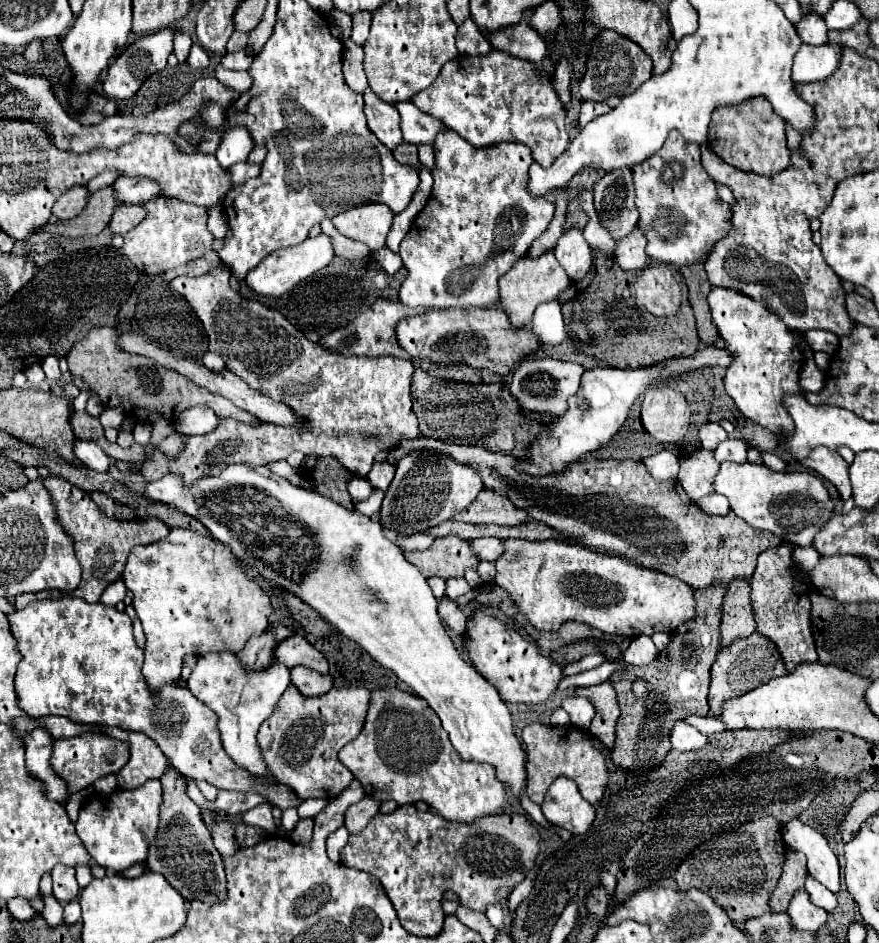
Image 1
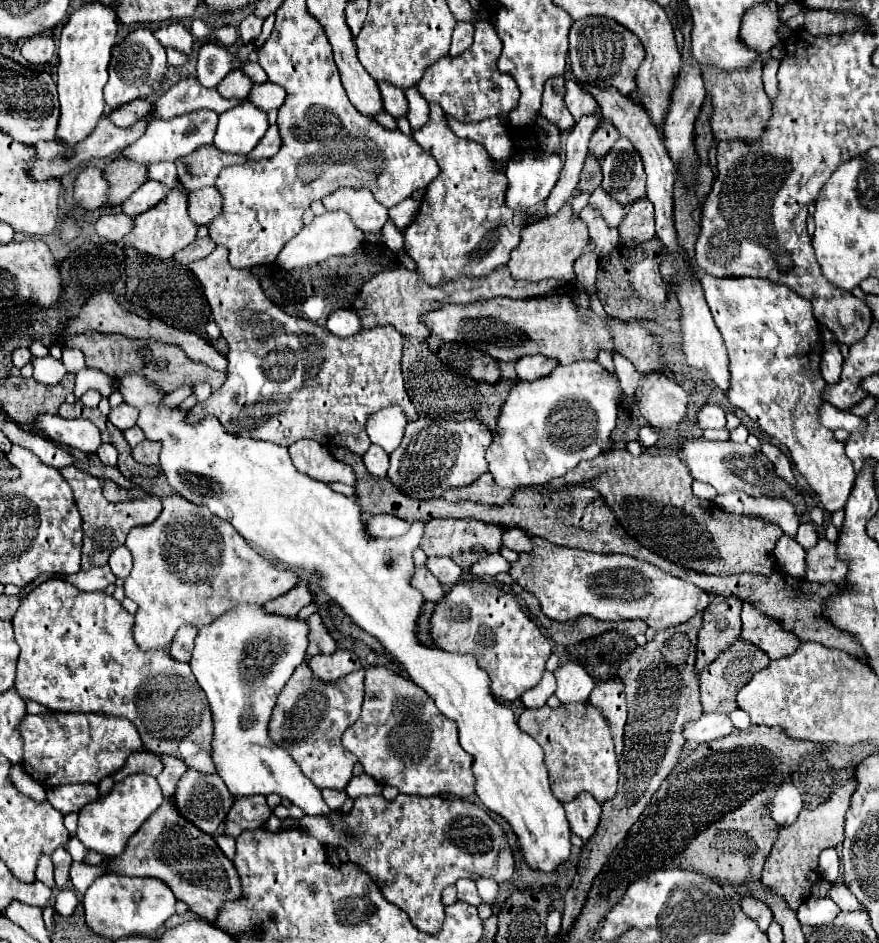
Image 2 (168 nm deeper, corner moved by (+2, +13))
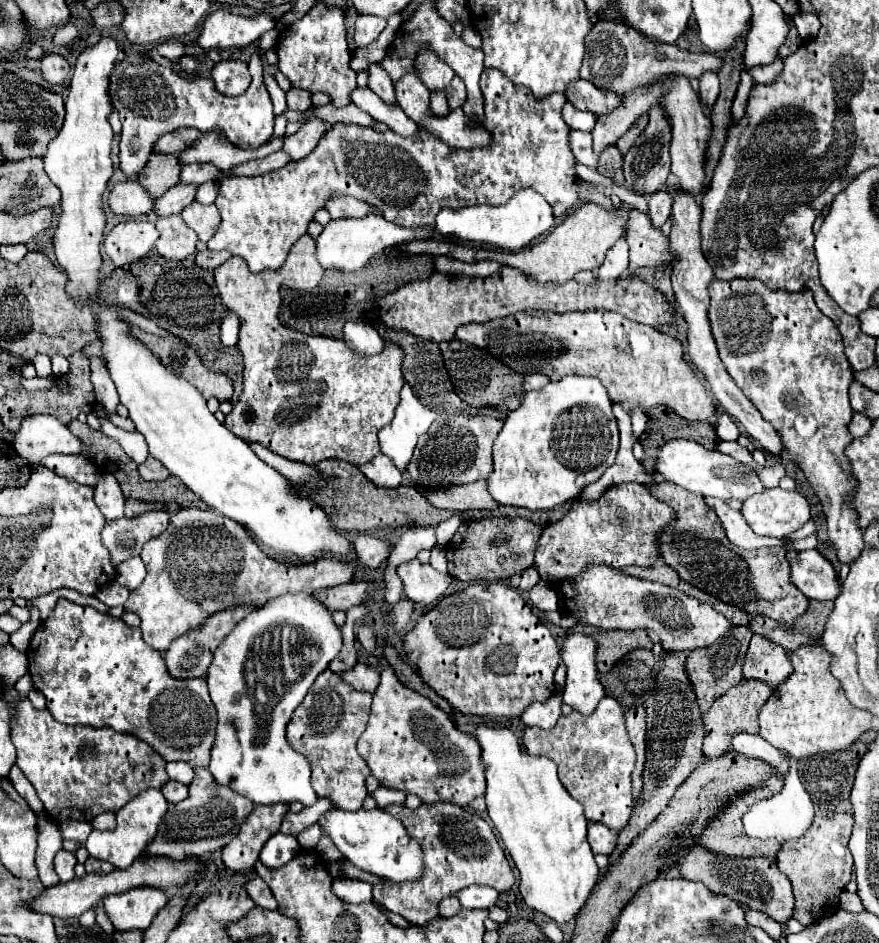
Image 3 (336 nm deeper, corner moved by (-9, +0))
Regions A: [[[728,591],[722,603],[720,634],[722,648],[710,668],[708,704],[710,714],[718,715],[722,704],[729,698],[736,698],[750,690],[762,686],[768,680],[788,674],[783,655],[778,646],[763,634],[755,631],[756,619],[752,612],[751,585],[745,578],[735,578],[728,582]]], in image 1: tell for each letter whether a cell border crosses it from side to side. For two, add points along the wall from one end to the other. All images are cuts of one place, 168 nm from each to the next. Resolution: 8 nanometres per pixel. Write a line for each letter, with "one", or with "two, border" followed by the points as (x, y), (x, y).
A: two, border (756, 631), (737, 637), (728, 645), (722, 647)

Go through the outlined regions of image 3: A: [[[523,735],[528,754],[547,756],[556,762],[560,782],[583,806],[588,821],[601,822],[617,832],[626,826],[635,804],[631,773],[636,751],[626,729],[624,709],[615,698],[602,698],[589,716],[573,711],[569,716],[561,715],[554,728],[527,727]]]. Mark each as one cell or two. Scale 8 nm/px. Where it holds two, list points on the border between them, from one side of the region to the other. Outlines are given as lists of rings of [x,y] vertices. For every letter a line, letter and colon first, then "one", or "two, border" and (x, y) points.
A: one

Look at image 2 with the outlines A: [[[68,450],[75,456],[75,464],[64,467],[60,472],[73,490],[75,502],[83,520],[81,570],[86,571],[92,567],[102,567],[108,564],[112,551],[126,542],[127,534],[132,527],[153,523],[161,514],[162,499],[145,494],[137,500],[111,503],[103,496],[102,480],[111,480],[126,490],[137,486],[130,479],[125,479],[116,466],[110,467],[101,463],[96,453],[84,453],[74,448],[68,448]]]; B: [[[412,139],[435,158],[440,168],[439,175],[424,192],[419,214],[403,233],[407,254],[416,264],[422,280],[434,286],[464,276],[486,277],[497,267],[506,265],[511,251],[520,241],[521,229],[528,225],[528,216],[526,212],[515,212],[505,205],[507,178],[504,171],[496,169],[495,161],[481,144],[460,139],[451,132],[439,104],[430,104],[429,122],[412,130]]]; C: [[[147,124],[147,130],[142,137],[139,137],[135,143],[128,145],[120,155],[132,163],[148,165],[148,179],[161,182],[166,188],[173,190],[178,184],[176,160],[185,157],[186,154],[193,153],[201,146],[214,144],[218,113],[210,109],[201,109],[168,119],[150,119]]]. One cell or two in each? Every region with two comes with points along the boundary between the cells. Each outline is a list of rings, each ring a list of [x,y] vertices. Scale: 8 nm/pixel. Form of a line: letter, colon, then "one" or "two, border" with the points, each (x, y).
A: two, border (73, 466), (92, 476), (96, 476), (100, 481)
B: one
C: two, border (175, 162), (159, 161), (148, 166)

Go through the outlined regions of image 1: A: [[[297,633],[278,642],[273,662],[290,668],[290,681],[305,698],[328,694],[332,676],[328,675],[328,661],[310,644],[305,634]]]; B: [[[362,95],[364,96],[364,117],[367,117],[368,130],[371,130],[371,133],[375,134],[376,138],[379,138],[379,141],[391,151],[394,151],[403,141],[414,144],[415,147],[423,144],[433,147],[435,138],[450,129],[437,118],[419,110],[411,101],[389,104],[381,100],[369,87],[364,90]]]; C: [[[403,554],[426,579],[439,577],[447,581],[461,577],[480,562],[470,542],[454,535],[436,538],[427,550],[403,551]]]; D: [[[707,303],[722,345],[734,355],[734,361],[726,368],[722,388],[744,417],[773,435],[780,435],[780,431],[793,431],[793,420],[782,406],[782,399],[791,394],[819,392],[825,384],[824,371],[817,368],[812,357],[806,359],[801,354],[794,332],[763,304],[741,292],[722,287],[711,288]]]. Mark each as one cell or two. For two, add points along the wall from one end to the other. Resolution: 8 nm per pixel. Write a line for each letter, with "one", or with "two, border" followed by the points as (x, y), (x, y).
A: two, border (290, 668), (295, 665), (302, 665), (327, 675)
B: two, border (394, 105), (399, 115), (399, 126), (404, 140)
C: one
D: two, border (806, 359), (799, 369), (797, 380), (798, 385), (804, 391)

